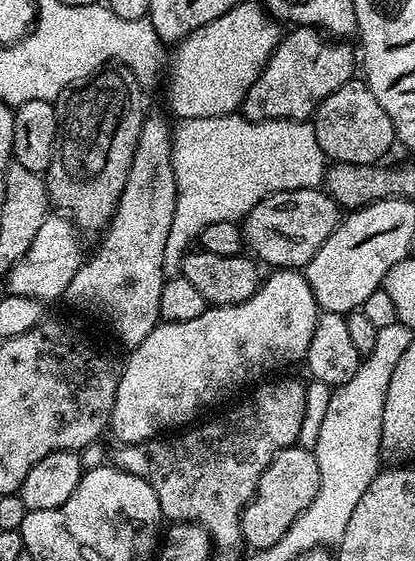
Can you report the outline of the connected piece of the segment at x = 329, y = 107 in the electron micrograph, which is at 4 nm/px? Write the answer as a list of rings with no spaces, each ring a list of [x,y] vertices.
[[[352,78],[349,82],[345,82],[341,90],[333,90],[333,94],[329,94],[325,102],[321,102],[313,117],[313,123],[317,134],[317,146],[321,146],[328,161],[337,164],[378,164],[384,159],[383,155],[397,144],[395,127],[389,114],[385,114],[381,102],[373,98],[373,90],[369,90],[367,83],[359,78]]]

